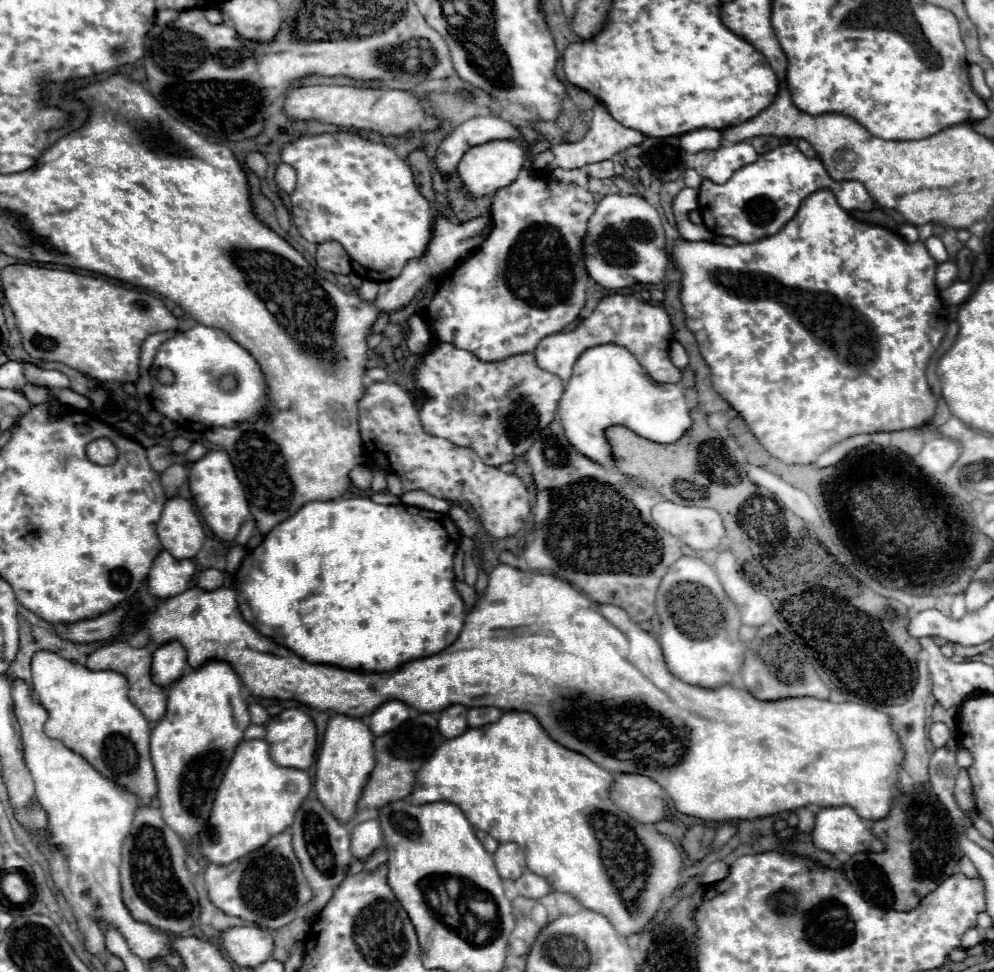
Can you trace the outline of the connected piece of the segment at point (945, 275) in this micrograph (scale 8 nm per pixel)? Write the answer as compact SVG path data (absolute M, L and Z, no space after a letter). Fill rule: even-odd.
M943 262L937 266L937 274L935 274L935 284L939 290L949 288L957 278L957 266L955 262Z

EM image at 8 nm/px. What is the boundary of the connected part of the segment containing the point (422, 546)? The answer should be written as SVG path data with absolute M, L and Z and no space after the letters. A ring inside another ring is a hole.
M365 496L341 498L341 500L329 500L329 502L309 502L295 516L291 516L289 520L275 526L265 536L265 540L245 556L239 572L235 574L239 608L241 608L243 618L261 636L267 636L273 642L289 648L303 660L309 660L313 664L333 664L337 668L349 668L355 672L389 672L409 660L425 658L425 656L431 656L431 654L437 654L437 652L449 648L449 644L453 644L457 640L457 636L465 624L467 610L465 610L465 604L463 604L459 592L455 590L453 556L457 552L457 544L453 540L461 540L461 532L455 526L455 522L451 524L449 514L445 520L445 514L441 514L441 512L421 510L421 508L407 506L407 504L393 504L393 506L375 504L373 500L369 500Z

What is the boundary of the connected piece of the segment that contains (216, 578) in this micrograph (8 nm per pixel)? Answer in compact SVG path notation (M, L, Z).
M215 568L201 570L201 574L199 574L199 578L197 578L197 586L199 586L201 590L207 590L207 592L217 590L217 588L223 586L223 574L221 574L219 570L215 570Z

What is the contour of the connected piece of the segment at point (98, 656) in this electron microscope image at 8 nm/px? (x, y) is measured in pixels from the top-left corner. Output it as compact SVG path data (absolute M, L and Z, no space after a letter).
M111 642L95 650L87 658L89 670L115 670L129 680L129 700L143 712L149 722L157 722L165 714L165 690L151 680L151 652L149 648L133 648L127 642Z

